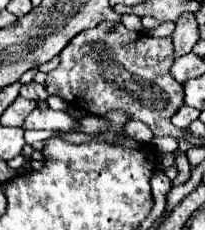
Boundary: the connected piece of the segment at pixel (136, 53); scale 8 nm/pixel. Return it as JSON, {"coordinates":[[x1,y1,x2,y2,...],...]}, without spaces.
{"coordinates":[[105,22,95,28,79,32,67,48,59,54,61,64,47,74,45,88,49,94,61,96,69,106,87,110,93,116,105,116,111,110,121,110,133,120,145,122,155,136,175,136,181,138,183,132,171,124,171,116,183,104,183,84,171,76,171,64,175,60,171,38,153,38,141,32,127,30,121,22]]}

